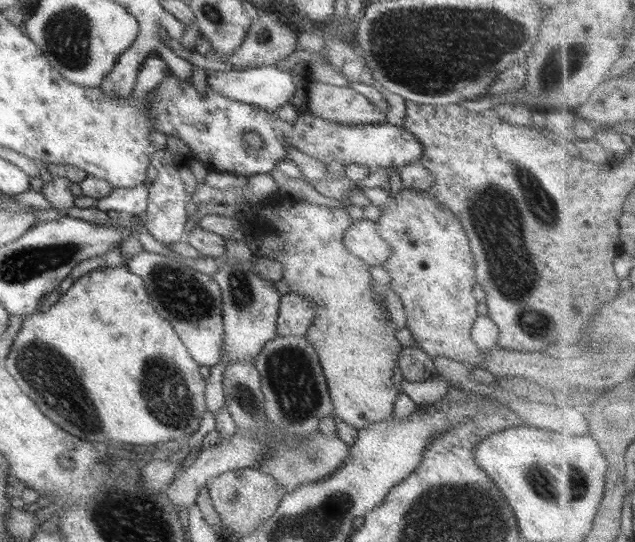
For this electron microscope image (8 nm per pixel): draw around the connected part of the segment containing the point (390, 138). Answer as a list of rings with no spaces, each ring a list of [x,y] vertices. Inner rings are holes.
[[[171,72],[151,93],[150,118],[155,131],[183,140],[192,149],[188,158],[203,161],[209,171],[244,175],[246,178],[255,174],[269,174],[276,165],[289,159],[288,147],[296,147],[324,164],[336,161],[339,165],[354,163],[368,168],[380,165],[399,169],[418,163],[423,153],[422,143],[403,126],[391,125],[386,121],[365,125],[338,124],[305,110],[298,114],[293,123],[289,123],[275,112],[227,99],[212,90],[207,96],[201,96],[191,81],[180,80]],[[250,131],[262,137],[264,144],[261,150],[251,150],[245,145],[244,135]]]

